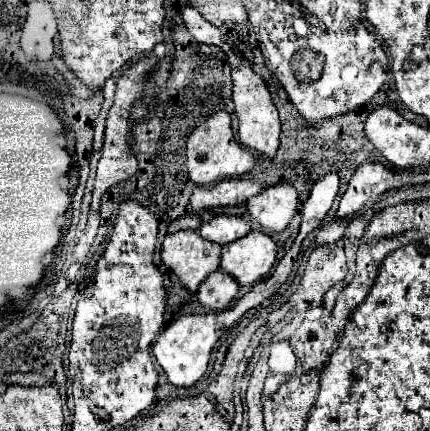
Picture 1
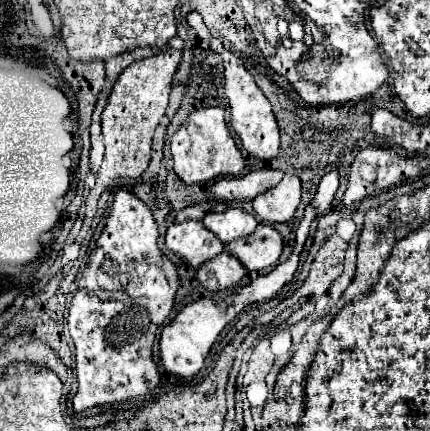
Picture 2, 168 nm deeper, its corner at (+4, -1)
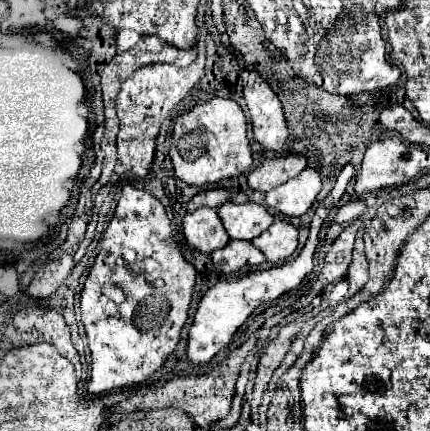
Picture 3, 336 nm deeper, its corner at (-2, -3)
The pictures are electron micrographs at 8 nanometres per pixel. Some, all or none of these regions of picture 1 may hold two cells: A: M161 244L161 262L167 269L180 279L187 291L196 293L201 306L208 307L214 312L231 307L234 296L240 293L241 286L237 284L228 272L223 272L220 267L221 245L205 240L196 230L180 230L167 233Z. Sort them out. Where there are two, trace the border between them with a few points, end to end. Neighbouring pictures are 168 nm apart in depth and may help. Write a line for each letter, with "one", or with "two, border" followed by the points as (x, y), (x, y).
A: two, border (218, 269), (212, 271), (197, 286), (197, 290), (194, 292)

